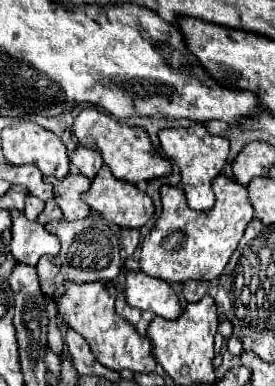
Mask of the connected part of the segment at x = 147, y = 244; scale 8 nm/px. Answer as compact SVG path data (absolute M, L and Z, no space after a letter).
M218 175L212 181L212 191L216 195L214 207L206 213L196 213L188 207L180 185L160 187L162 213L142 241L140 269L144 273L168 283L184 283L188 279L212 281L222 275L226 263L238 247L238 241L244 235L246 225L252 221L254 209L250 205L246 187L234 179L228 179L226 175Z

